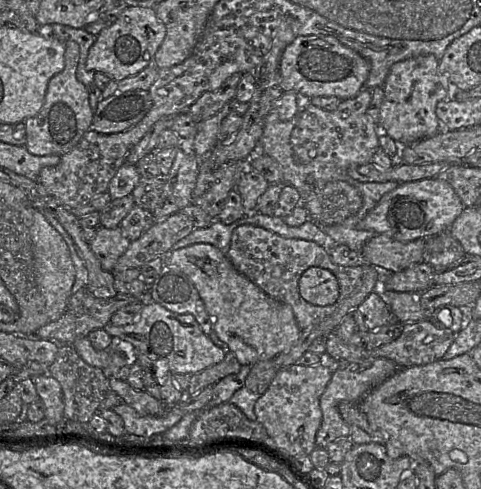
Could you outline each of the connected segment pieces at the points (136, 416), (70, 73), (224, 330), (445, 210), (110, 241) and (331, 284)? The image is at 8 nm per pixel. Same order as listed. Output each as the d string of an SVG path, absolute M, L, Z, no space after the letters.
M123 402L114 406L111 410L121 417L127 434L143 437L163 434L183 418L183 412L178 405L174 405L162 417L142 416Z
M74 41L64 42L64 69L54 75L48 83L41 110L24 121L26 149L33 155L62 155L72 149L82 135L90 129L93 111L86 87L76 78L79 61L79 45Z
M196 243L177 250L172 250L163 257L164 264L177 266L192 282L207 313L213 321L213 332L225 342L241 364L253 365L256 362L274 359L279 354L288 352L298 341L301 330L297 324L292 307L275 300L246 276L238 272L219 248L207 243Z
M426 178L400 183L386 193L357 224L357 229L371 230L401 242L409 242L449 230L464 209L465 206L449 183L438 178Z
M98 226L89 246L101 267L108 272L113 272L118 259L128 249L130 242L119 227L110 229Z
M310 267L300 278L299 292L310 304L329 306L337 302L340 286L336 276L328 269Z

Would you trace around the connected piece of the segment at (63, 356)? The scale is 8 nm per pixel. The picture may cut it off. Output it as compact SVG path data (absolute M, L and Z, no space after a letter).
M58 345L56 358L48 368L48 374L56 379L61 386L66 420L88 423L109 392L106 373L102 369L84 362L72 345Z

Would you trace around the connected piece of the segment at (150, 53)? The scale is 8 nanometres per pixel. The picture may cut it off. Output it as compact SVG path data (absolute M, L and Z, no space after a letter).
M128 6L120 13L114 23L95 36L95 41L88 52L85 68L88 71L101 72L111 80L123 80L139 73L148 65L154 65L155 53L162 44L165 36L166 26L158 19L154 8Z

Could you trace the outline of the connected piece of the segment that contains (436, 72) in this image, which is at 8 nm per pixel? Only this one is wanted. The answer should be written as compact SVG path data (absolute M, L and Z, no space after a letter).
M433 54L420 55L392 65L383 84L379 127L402 145L409 145L442 131L436 109L440 101L452 95L452 83L440 71L440 61Z

